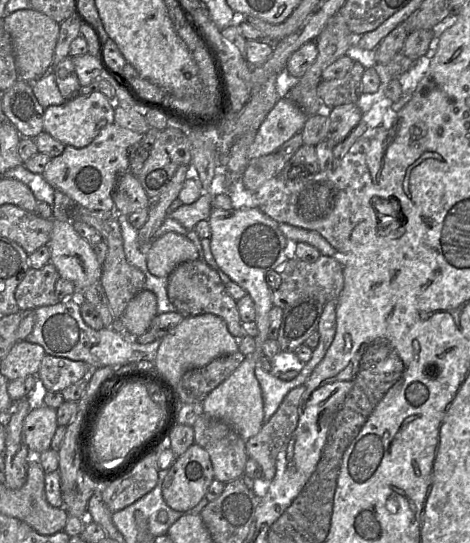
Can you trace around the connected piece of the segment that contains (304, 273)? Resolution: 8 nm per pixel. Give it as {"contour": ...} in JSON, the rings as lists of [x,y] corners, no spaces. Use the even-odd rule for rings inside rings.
{"contour":[[[321,255],[314,262],[305,262],[297,258],[288,258],[279,269],[281,285],[272,291],[274,306],[285,309],[301,298],[315,297],[322,303],[338,299],[344,285],[343,266],[331,256]]]}

